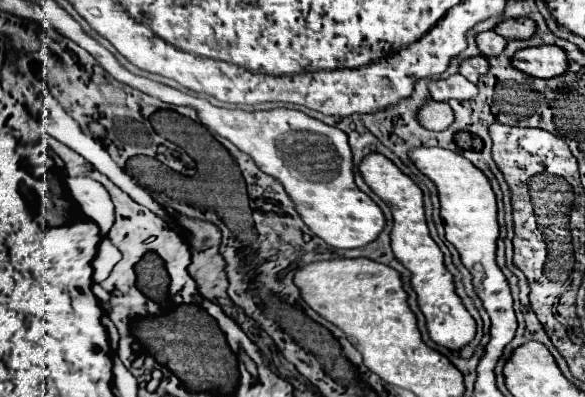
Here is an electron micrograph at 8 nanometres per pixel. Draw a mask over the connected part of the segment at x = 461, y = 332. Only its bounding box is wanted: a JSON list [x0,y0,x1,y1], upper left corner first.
[359,154,477,350]

